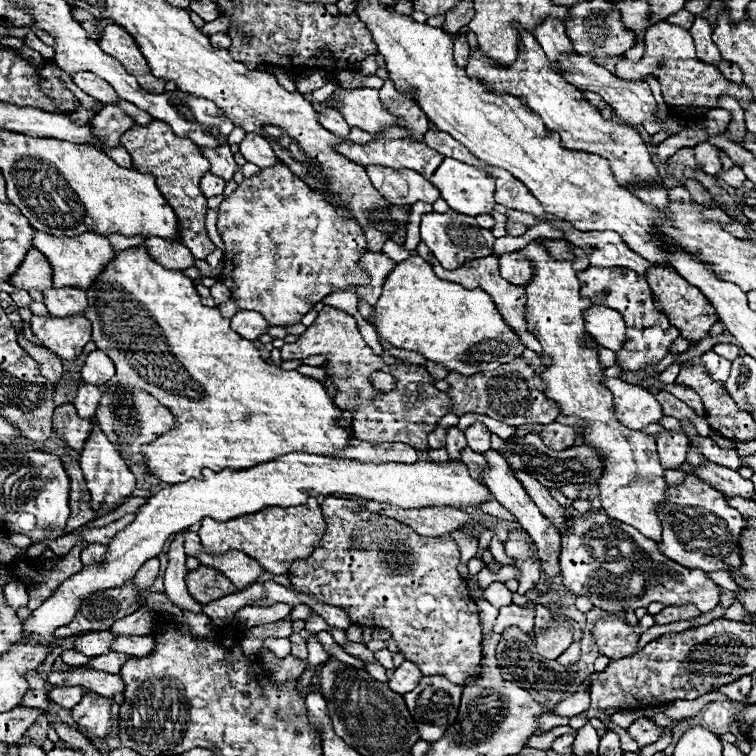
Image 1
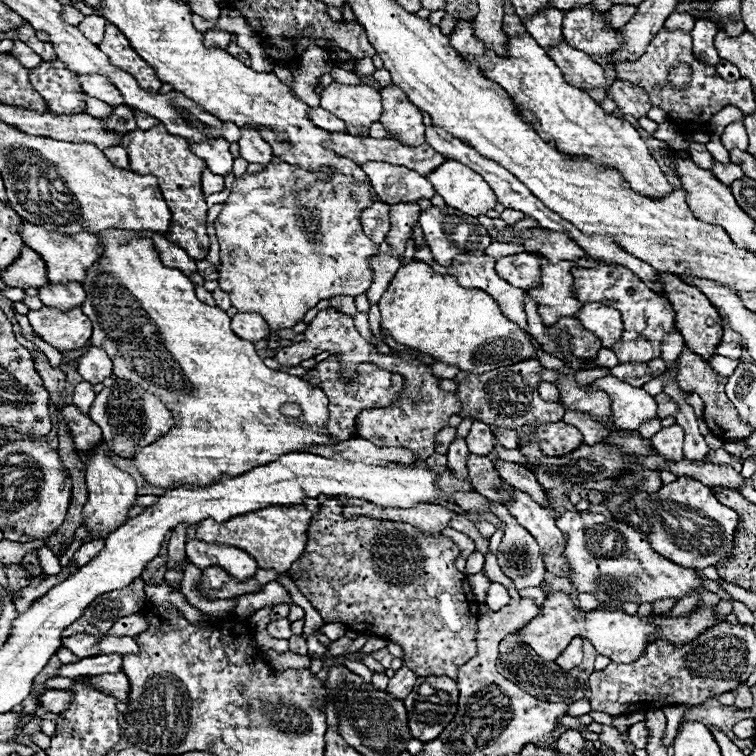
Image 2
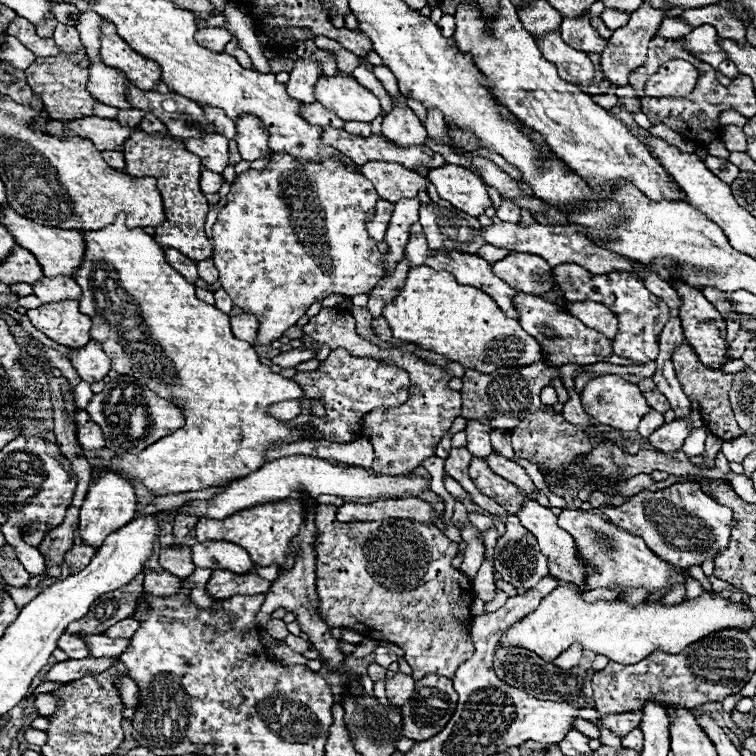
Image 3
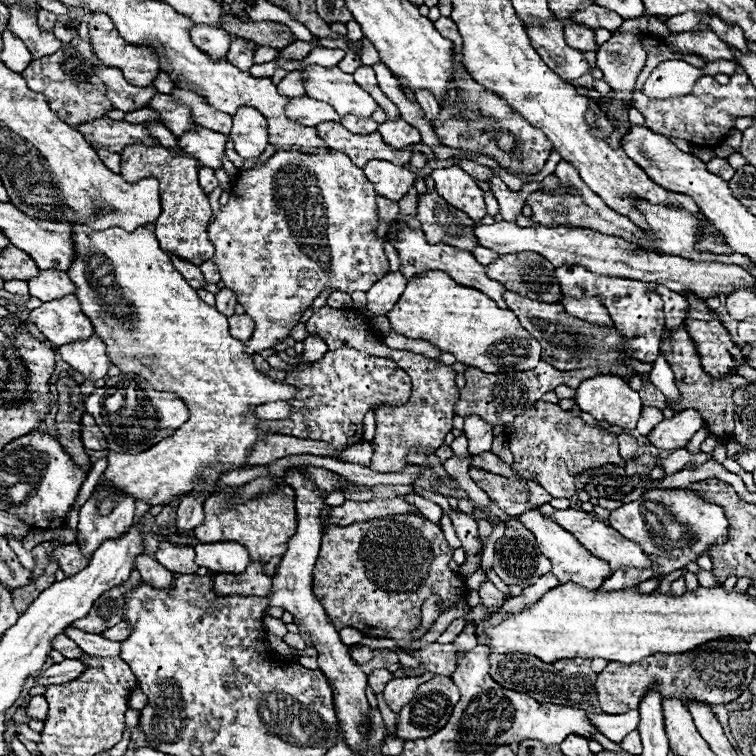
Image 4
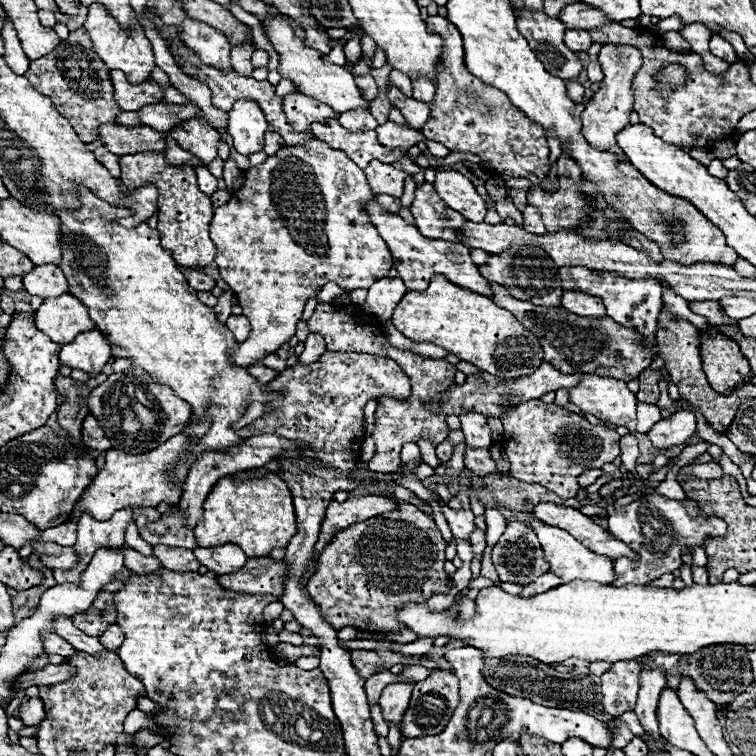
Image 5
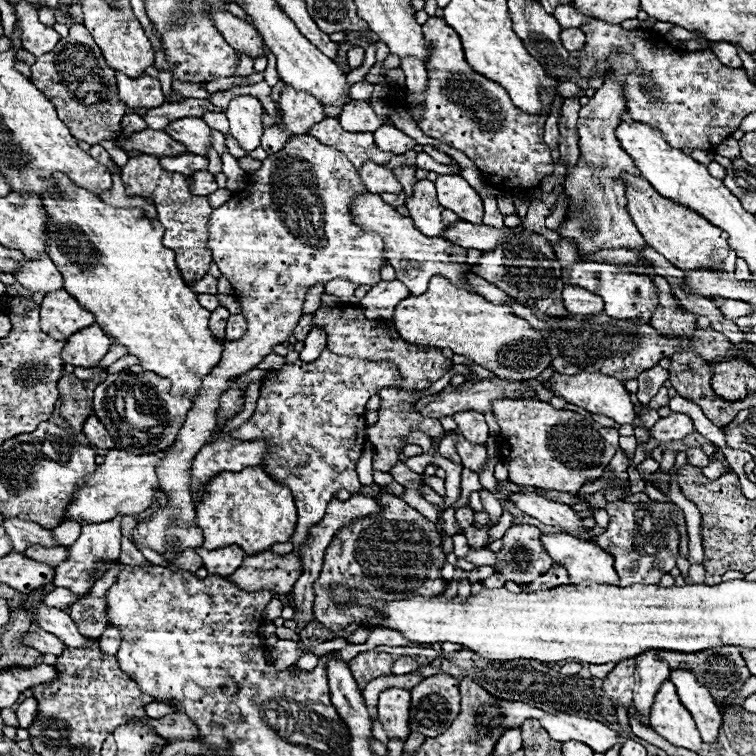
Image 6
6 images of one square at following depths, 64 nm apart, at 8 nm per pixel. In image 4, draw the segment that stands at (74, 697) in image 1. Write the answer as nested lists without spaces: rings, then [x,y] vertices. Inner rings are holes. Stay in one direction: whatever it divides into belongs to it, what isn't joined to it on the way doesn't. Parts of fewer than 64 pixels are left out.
[[[34,696],[30,698],[28,706],[26,706],[26,716],[28,720],[44,720],[48,714],[48,702],[44,696]]]

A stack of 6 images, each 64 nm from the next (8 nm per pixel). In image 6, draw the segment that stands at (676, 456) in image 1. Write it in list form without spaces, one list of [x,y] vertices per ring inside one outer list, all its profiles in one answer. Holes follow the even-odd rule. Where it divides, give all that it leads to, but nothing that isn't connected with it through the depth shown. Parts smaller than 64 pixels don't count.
[[[670,412],[668,416],[660,418],[654,428],[652,428],[652,438],[660,444],[666,442],[676,442],[688,436],[694,430],[694,422],[690,416],[680,414],[680,412]]]

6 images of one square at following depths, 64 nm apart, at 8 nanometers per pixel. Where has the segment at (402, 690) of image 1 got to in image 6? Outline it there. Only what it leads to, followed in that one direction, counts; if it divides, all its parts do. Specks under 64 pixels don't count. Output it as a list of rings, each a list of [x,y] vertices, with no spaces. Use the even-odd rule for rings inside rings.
[[[388,688],[380,692],[378,702],[378,720],[386,730],[388,738],[406,740],[410,734],[410,692],[402,688]]]

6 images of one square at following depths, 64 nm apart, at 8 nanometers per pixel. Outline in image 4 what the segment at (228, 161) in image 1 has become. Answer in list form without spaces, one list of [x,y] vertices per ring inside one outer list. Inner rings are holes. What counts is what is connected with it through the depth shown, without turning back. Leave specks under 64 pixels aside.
[[[196,126],[188,134],[178,136],[180,150],[184,150],[188,156],[196,158],[202,166],[208,166],[212,170],[222,166],[222,154],[224,154],[226,142],[228,138],[224,134],[202,126]]]

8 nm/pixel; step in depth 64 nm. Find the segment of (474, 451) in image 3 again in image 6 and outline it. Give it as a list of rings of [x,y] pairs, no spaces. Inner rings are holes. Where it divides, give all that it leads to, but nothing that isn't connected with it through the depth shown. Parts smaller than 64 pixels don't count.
[[[464,410],[464,412],[456,412],[452,416],[458,424],[458,432],[468,438],[474,444],[486,444],[488,438],[488,426],[484,422],[484,416],[476,410]]]

